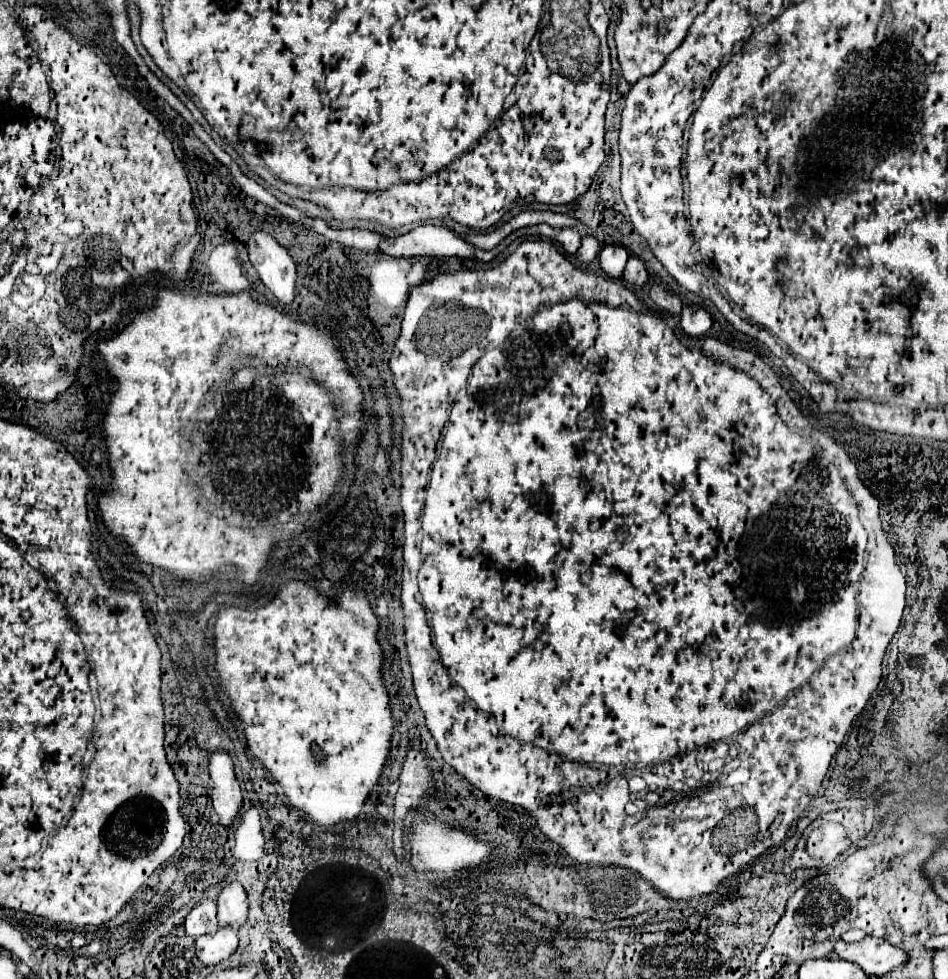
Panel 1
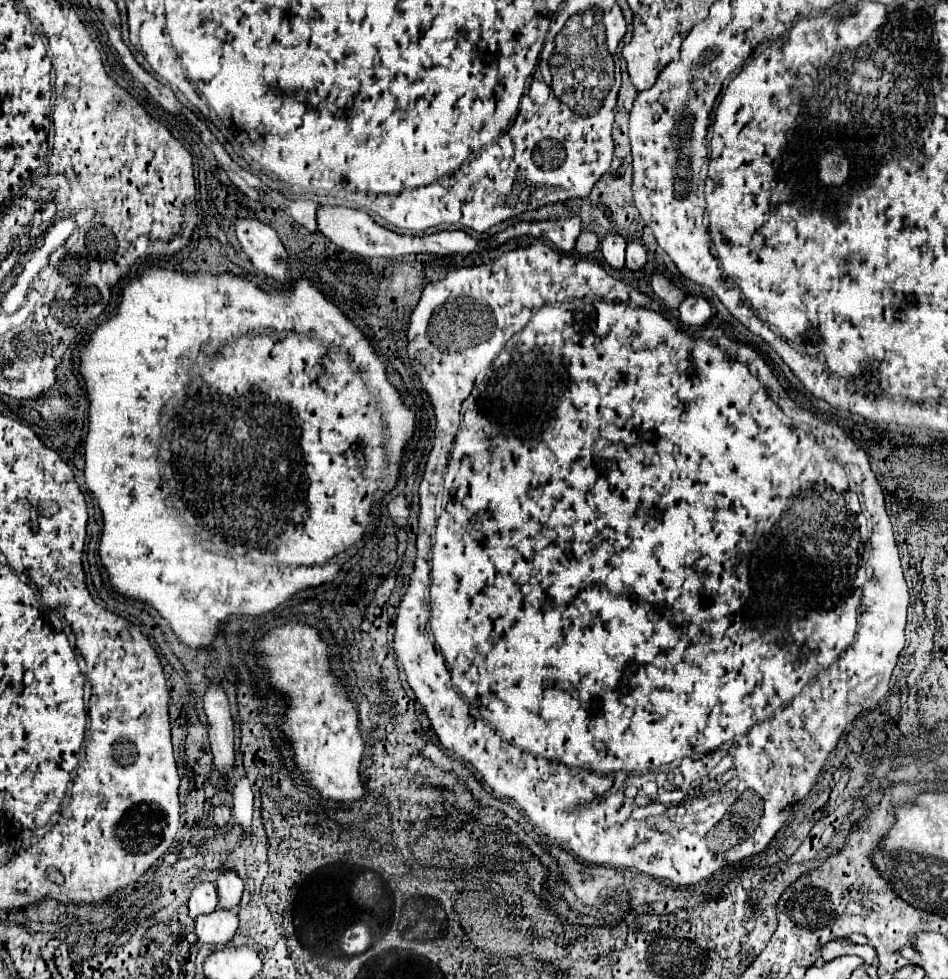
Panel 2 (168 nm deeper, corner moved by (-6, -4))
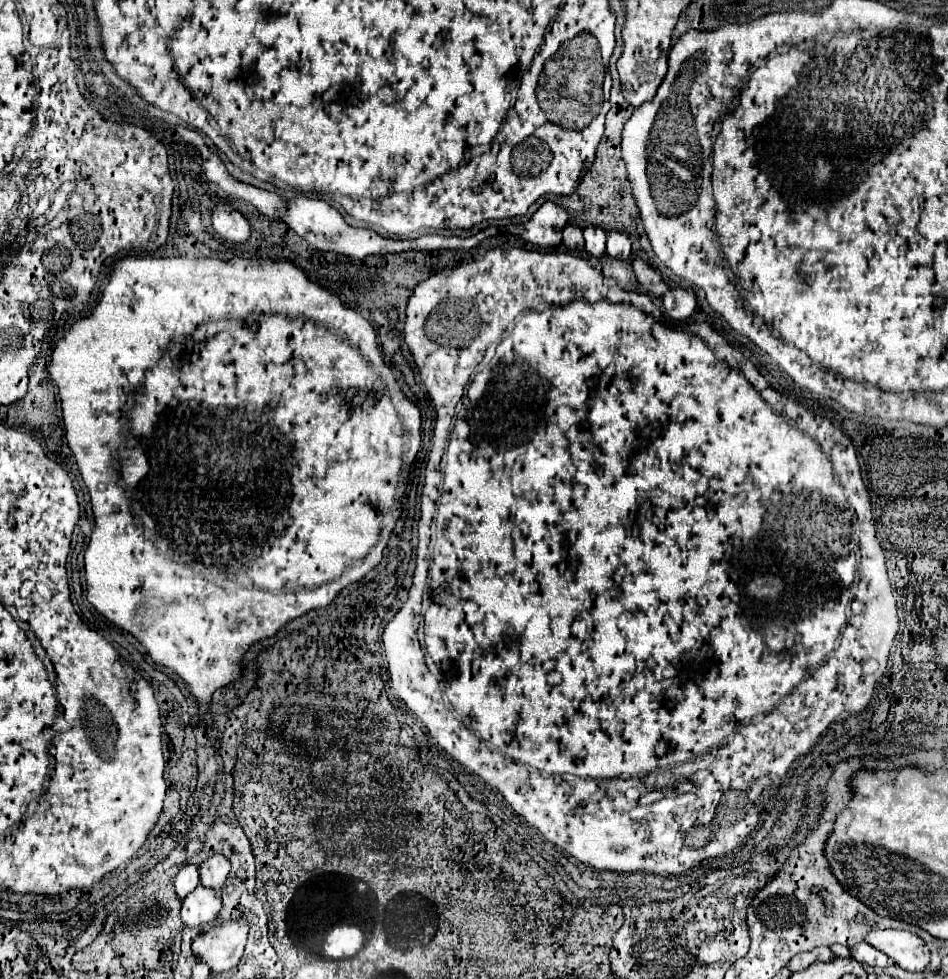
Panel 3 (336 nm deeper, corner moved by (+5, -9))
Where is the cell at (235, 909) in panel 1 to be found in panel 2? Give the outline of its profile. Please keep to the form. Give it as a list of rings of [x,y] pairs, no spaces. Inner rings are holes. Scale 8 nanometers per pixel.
[[[226,869],[218,875],[216,889],[218,889],[218,907],[232,909],[240,903],[244,883],[242,883],[242,879],[238,877],[238,873],[234,869]]]

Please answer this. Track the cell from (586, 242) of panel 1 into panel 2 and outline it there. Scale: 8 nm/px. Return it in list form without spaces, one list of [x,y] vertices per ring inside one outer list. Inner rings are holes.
[[[584,229],[580,233],[580,239],[576,239],[576,251],[582,255],[588,255],[588,253],[594,253],[596,247],[598,247],[598,237],[592,231]]]

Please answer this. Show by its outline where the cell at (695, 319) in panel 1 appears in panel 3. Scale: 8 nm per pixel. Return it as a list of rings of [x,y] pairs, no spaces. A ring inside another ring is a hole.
[[[675,288],[663,296],[663,306],[665,306],[665,312],[673,320],[687,320],[693,316],[697,302],[695,302],[695,294],[691,290]]]

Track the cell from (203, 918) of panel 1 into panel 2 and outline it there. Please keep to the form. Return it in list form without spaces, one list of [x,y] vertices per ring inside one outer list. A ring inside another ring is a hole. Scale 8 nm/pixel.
[[[210,881],[198,883],[188,899],[188,909],[190,909],[190,917],[196,919],[198,915],[204,913],[212,913],[218,905],[218,895],[216,895],[216,887]]]

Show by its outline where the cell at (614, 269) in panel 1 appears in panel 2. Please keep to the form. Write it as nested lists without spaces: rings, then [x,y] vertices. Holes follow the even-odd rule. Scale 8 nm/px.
[[[606,235],[600,243],[602,255],[614,269],[624,269],[624,253],[626,253],[626,241],[620,235]]]

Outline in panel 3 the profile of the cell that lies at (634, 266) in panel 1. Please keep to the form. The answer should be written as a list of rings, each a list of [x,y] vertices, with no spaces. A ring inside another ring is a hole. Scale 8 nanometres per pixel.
[[[611,232],[607,238],[607,254],[613,258],[627,260],[631,256],[631,242],[621,232]]]

